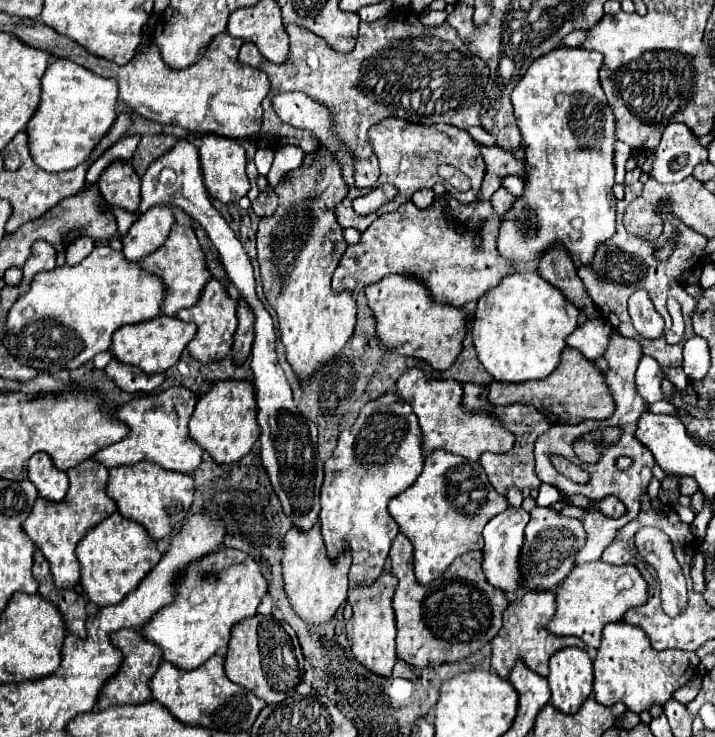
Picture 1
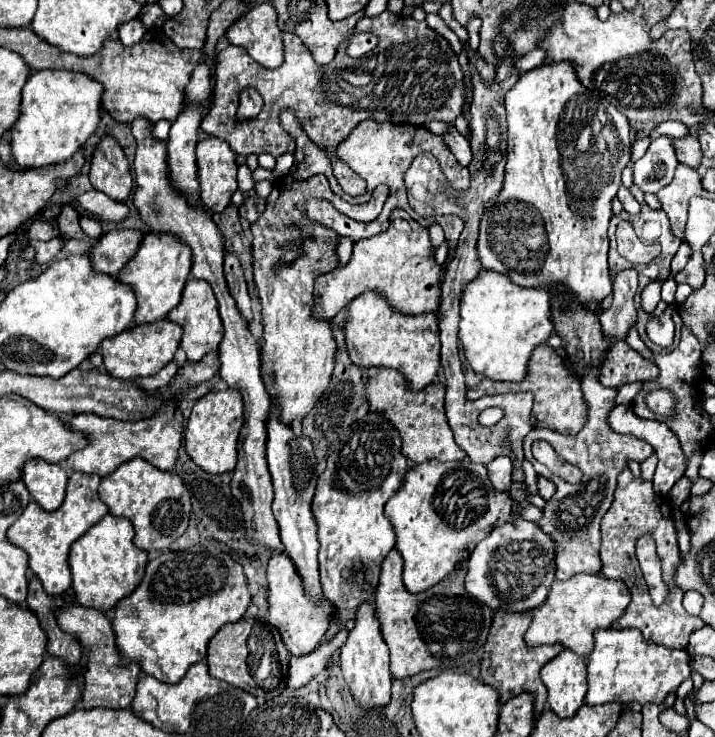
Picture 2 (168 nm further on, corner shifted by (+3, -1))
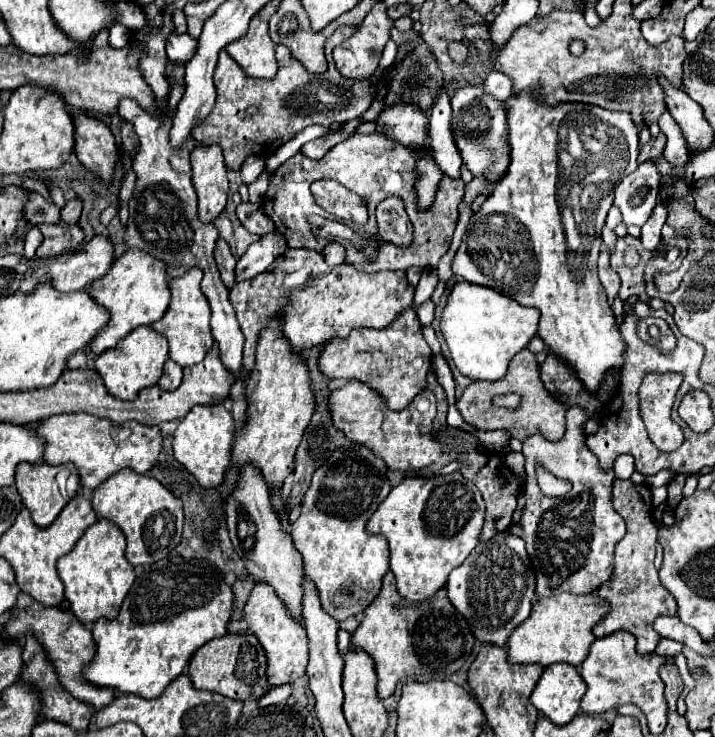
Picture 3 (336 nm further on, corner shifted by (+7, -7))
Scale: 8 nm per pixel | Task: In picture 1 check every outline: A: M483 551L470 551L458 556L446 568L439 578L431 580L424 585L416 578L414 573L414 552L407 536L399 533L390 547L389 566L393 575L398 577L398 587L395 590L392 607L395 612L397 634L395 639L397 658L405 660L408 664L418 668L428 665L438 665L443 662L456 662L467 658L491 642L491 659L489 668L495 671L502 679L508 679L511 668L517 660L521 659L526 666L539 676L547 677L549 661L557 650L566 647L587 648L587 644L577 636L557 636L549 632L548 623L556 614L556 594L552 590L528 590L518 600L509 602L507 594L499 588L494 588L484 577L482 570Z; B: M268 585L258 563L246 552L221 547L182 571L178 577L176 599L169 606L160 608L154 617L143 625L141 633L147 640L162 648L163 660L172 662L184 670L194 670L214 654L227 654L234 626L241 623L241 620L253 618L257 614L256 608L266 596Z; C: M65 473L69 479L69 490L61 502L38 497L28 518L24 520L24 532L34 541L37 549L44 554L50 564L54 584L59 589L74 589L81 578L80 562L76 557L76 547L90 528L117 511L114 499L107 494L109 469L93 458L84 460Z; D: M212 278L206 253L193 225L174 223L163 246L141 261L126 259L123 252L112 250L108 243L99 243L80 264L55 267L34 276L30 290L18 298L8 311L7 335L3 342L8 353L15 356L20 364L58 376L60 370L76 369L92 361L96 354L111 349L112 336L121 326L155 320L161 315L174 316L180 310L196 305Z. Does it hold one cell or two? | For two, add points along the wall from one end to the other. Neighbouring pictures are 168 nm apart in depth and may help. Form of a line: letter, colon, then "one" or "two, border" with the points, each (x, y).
A: two, border (509, 602), (501, 614), (501, 626), (491, 641)
B: one
C: one
D: two, border (141, 261), (140, 264), (157, 275), (165, 286), (165, 297), (161, 304), (162, 314)

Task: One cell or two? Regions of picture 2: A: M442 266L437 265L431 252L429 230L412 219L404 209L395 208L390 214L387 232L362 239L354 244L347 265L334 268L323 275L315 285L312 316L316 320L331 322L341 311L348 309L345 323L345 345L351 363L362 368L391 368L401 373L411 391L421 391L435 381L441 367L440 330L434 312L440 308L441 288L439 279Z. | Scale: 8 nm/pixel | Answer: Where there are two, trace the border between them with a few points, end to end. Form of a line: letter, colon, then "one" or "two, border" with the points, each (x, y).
A: two, border (347, 308), (347, 305), (362, 292), (373, 291), (396, 311), (407, 314), (433, 312)

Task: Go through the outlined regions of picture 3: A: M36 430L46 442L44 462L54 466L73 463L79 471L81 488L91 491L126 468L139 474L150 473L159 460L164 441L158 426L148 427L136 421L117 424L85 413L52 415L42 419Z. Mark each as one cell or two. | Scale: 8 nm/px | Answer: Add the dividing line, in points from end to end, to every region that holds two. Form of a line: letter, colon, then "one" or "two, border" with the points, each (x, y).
A: one

